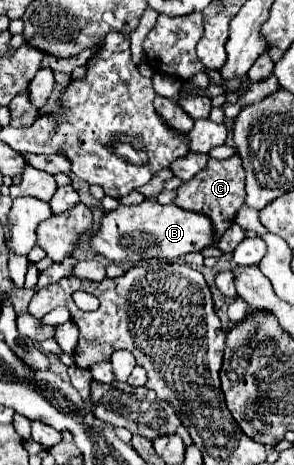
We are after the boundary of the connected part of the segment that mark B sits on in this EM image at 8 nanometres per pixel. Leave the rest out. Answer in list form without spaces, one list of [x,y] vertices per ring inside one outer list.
[[[146,198],[138,206],[118,206],[102,216],[100,228],[88,236],[90,250],[116,264],[134,264],[140,260],[180,260],[190,252],[200,252],[214,242],[212,222],[196,212],[182,210],[174,204],[156,204]]]

